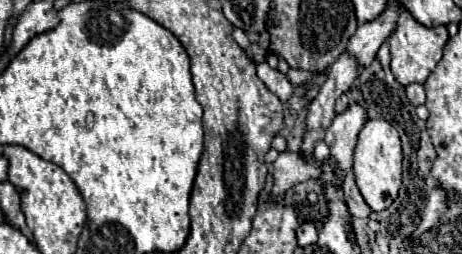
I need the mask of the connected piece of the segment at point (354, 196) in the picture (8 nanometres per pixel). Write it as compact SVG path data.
M351 170L345 174L345 180L343 180L343 196L345 196L345 202L347 202L349 214L353 218L369 218L371 210L365 204L363 196L361 196L357 184L355 184L355 178L353 178L353 172Z

